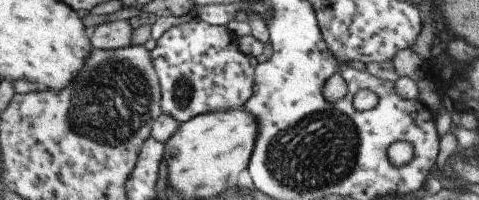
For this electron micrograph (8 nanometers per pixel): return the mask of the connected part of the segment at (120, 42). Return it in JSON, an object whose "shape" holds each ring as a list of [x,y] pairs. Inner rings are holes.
{"shape":[[[122,19],[102,23],[90,30],[90,44],[93,49],[117,50],[131,45],[133,31],[132,20]]]}

